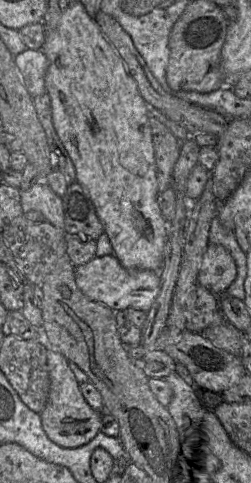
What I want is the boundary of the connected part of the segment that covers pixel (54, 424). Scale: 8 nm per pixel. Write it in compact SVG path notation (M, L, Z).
M47 348L50 390L45 408L39 415L43 430L52 442L64 448L77 448L90 442L100 431L102 413L93 410L86 402L68 363L60 352Z

